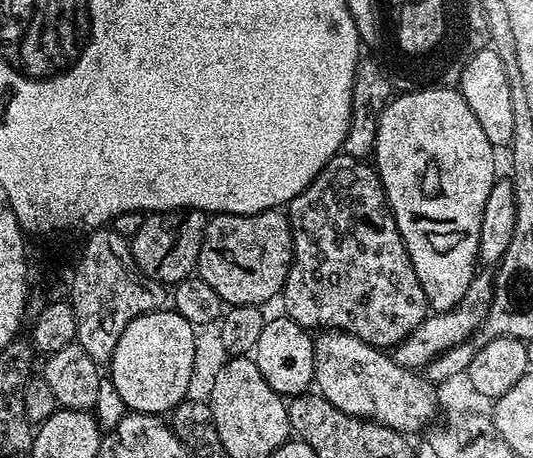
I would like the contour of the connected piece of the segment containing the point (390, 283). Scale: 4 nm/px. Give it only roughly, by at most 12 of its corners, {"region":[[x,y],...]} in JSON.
{"region":[[368,161],[291,199],[284,313],[398,346],[430,304]]}

